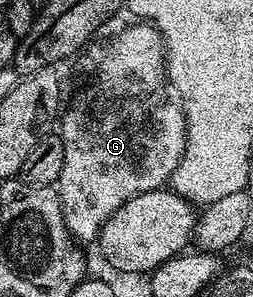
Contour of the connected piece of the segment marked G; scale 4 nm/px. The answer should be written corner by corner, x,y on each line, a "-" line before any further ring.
151,22
132,23
136,24
97,46
95,93
76,100
76,108
68,112
68,120
65,120
65,143
69,153
65,161
60,205
68,232
77,242
95,241
114,210
130,202
130,198
165,187
174,170
178,170
178,162
182,162
186,150
186,118
184,108
168,82
164,38
160,29

